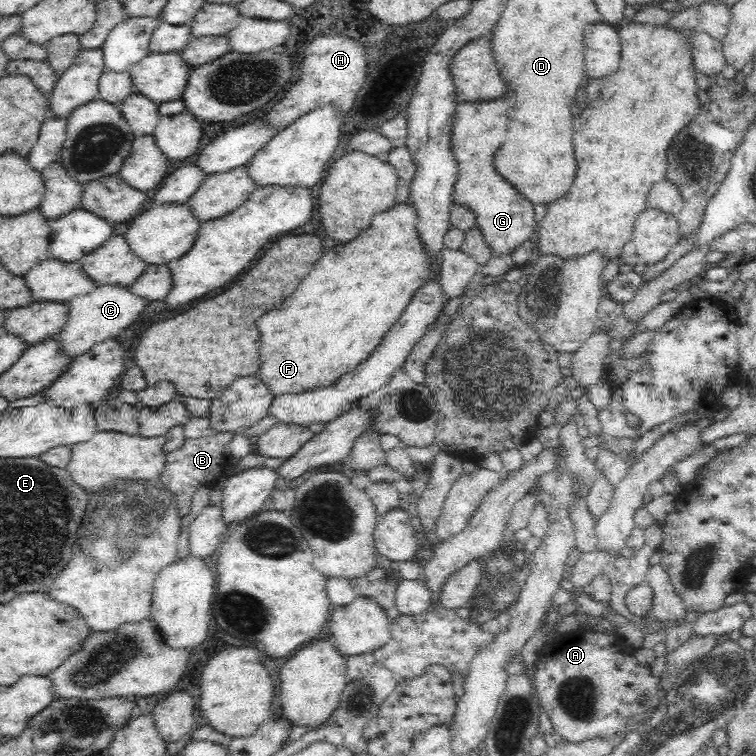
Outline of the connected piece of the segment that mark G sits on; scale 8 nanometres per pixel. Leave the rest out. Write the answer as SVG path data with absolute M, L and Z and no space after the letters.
M508 92L506 96L486 101L464 101L456 106L456 120L452 128L452 151L456 155L459 165L458 181L454 187L453 202L466 204L474 210L477 220L476 224L484 234L486 243L492 248L493 255L496 257L510 257L514 255L518 248L521 248L534 232L537 231L538 222L535 219L535 205L527 200L510 182L506 182L502 176L496 174L494 168L494 156L502 146L504 138L502 134L506 132L504 122L514 116L514 104L516 96L514 92Z

